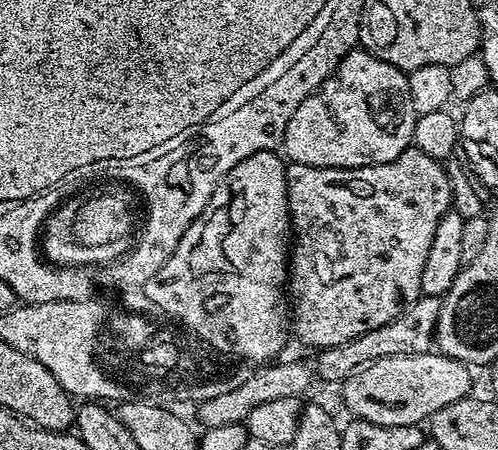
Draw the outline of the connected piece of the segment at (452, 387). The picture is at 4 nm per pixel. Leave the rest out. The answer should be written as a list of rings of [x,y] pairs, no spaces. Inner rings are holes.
[[[437,351],[417,352],[412,356],[380,356],[372,366],[368,366],[360,374],[341,385],[340,392],[346,399],[348,407],[354,411],[353,415],[359,420],[376,422],[380,426],[408,426],[409,424],[421,425],[429,421],[432,414],[444,406],[457,400],[467,399],[470,392],[470,372],[461,360],[455,360],[449,354],[437,356]]]

